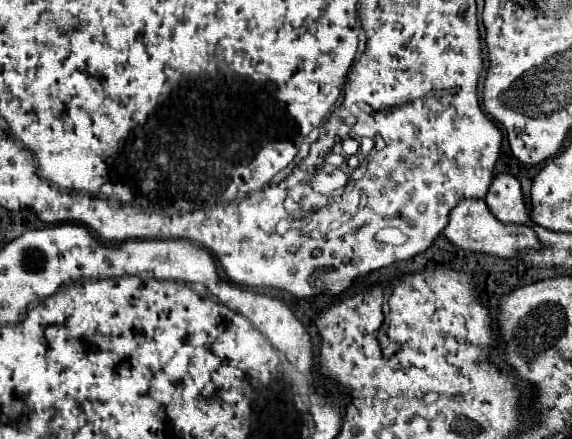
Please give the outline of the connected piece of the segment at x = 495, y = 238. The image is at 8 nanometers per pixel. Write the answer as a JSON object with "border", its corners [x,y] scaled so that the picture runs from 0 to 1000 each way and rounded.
{"border":[[[815,451],[801,460],[801,469],[787,483],[787,506],[773,524],[773,533],[801,565],[818,574],[843,574],[860,579],[871,588],[899,588],[916,565],[937,565],[944,560],[934,524],[927,515],[902,515],[902,510],[881,510],[871,497],[860,492],[850,460],[839,451]]]}

